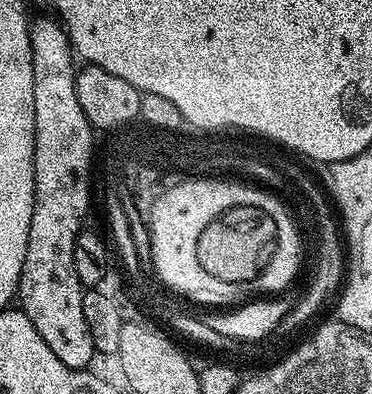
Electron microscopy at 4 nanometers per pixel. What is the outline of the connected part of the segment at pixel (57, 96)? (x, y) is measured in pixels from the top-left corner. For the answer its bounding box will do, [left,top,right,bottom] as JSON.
[18,17,97,370]

